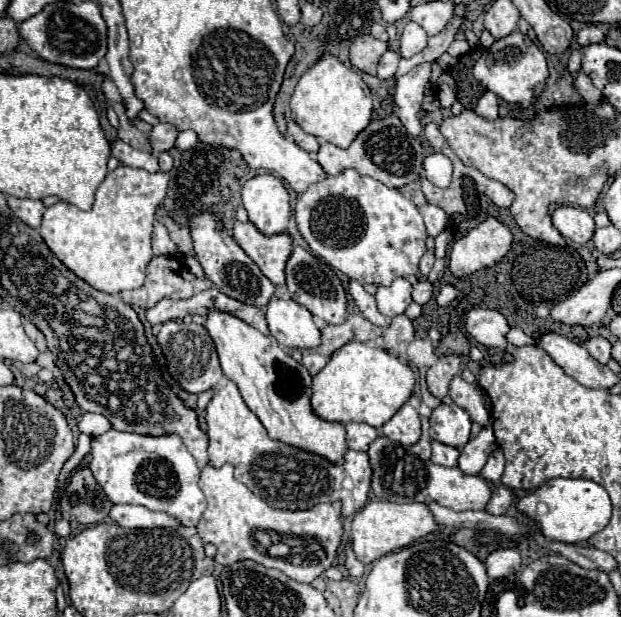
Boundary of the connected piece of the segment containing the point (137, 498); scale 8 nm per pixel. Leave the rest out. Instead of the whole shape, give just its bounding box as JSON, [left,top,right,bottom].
[89,429,205,527]

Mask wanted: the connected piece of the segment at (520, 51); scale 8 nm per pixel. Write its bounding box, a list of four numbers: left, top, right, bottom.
[473,31,549,107]

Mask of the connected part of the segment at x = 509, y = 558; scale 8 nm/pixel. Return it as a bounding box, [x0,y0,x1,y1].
[485,549,521,579]

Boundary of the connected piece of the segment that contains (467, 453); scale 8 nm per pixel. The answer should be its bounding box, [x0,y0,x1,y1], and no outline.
[457,425,497,475]

